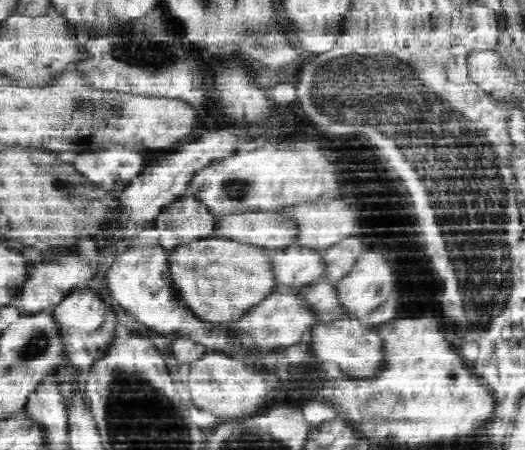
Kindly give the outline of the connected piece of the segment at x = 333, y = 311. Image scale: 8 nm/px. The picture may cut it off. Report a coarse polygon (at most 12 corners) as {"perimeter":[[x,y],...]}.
{"perimeter":[[327,279],[302,288],[323,323],[350,317]]}

